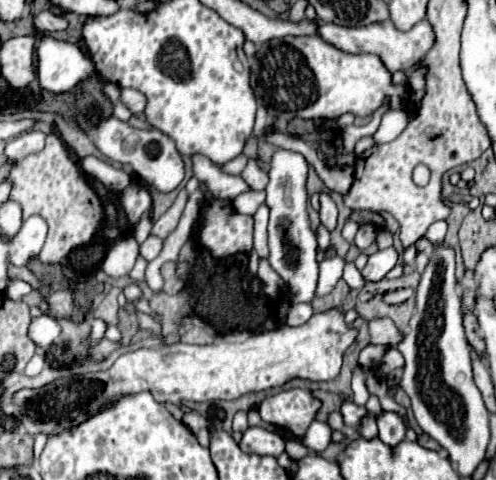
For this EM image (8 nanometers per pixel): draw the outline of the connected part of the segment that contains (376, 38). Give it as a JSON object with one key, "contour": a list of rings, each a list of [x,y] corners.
{"contour":[[[317,20],[317,36],[347,54],[363,54],[363,52],[377,54],[391,72],[397,72],[397,70],[409,72],[421,60],[421,56],[425,56],[425,52],[429,52],[429,48],[433,46],[433,28],[427,20],[421,20],[419,24],[415,24],[409,32],[397,30],[391,20],[359,26],[359,28],[347,28],[347,26],[337,26],[337,24]]]}

